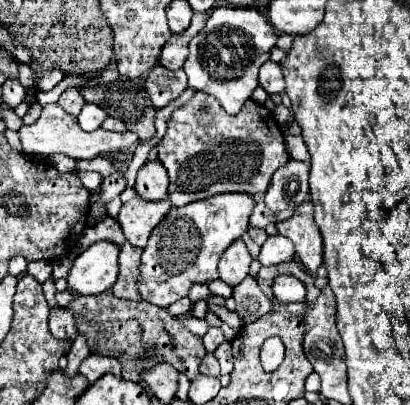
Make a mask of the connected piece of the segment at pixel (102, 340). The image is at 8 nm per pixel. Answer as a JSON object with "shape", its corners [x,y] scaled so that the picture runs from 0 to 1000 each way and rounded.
{"shape":[[[256,721],[241,726],[241,736],[178,731],[163,765],[183,785],[188,820],[212,835],[222,874],[271,879],[295,894],[300,938],[344,943],[344,923],[393,894],[417,899],[432,919],[446,919],[461,938],[471,938],[485,923],[490,884],[505,874],[490,835],[466,825],[432,785],[412,780],[407,765],[388,765],[359,746],[295,741],[271,721]]]}

